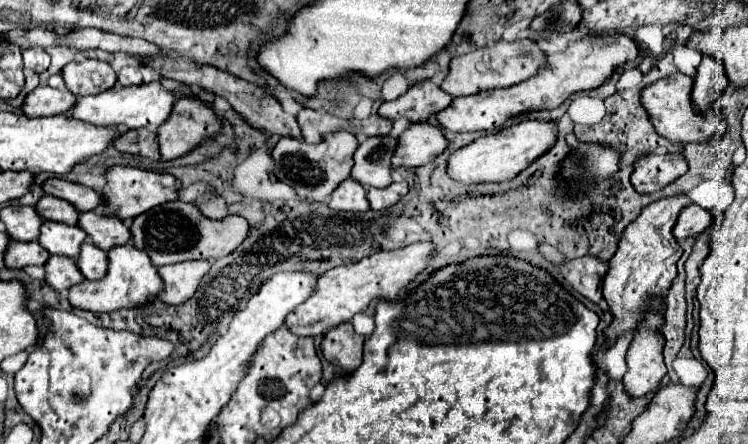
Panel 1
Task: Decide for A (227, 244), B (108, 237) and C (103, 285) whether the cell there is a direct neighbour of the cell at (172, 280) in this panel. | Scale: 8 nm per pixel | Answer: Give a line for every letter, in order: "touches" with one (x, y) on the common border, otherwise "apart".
A: touches (184, 261)
B: apart
C: touches (160, 281)

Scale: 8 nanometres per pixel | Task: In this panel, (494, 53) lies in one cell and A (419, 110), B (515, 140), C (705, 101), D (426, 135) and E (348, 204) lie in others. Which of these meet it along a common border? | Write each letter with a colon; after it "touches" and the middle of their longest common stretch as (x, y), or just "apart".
A: touches (446, 92)
B: apart
C: apart
D: apart
E: apart

